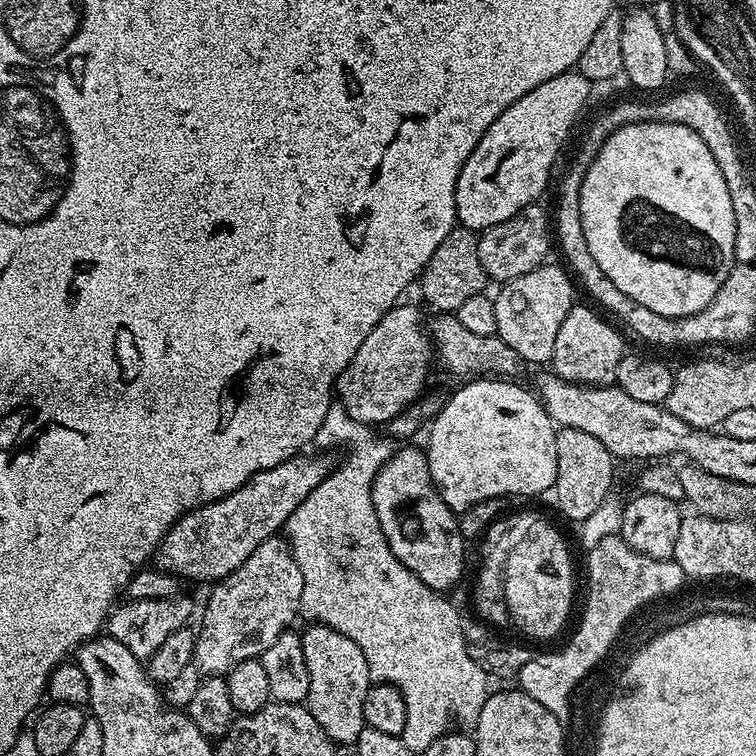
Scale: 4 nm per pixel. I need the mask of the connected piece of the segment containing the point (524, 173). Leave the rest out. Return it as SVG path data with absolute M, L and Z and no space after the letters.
M580 71L563 72L550 82L542 82L542 86L534 86L530 94L522 94L518 102L506 106L494 122L490 122L490 130L482 134L478 146L466 158L462 170L458 174L458 186L454 194L456 203L456 218L461 228L469 228L477 234L490 226L498 226L498 222L506 222L514 214L518 214L528 204L535 204L540 195L548 188L548 179L552 176L552 167L556 164L556 155L560 147L568 140L584 103L588 100L589 80Z

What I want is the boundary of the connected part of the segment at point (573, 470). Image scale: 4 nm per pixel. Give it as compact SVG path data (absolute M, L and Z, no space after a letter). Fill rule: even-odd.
M560 428L557 431L556 449L558 450L558 474L554 485L556 508L566 519L582 522L590 518L590 514L594 514L594 510L598 510L598 506L602 506L604 500L609 499L611 492L608 491L612 488L613 454L610 450L606 450L606 446L602 446L602 442L598 442L598 438L586 434L586 430L574 430L573 428Z

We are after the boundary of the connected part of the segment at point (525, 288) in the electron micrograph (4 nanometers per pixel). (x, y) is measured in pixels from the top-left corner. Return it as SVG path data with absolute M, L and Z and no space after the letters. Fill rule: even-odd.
M545 262L540 267L530 270L530 274L514 278L499 289L500 293L495 293L498 314L496 335L502 338L502 342L506 342L506 346L510 346L510 350L520 355L521 361L528 363L529 360L532 364L544 365L551 361L558 330L562 322L566 322L566 314L574 306L573 277L561 268L555 268L552 262Z

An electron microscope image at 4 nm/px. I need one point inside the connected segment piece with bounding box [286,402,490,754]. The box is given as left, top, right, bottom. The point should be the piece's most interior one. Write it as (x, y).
(412, 637)

